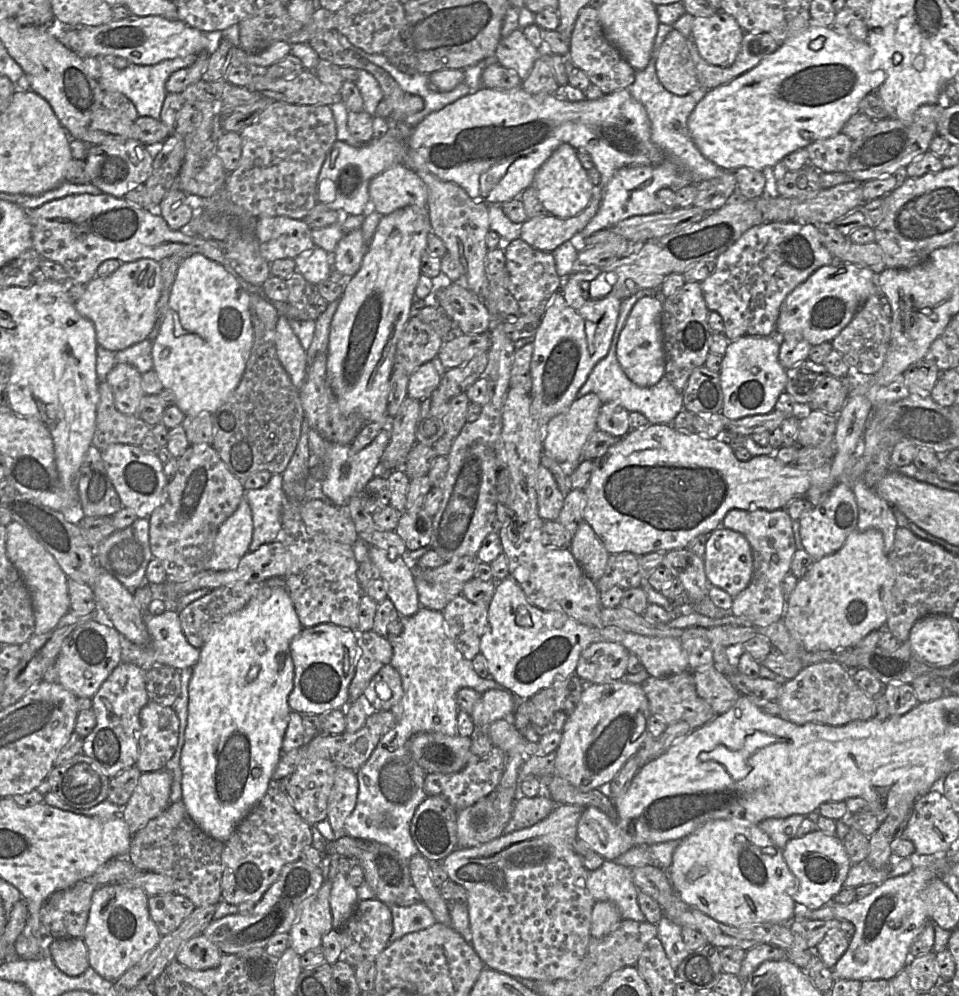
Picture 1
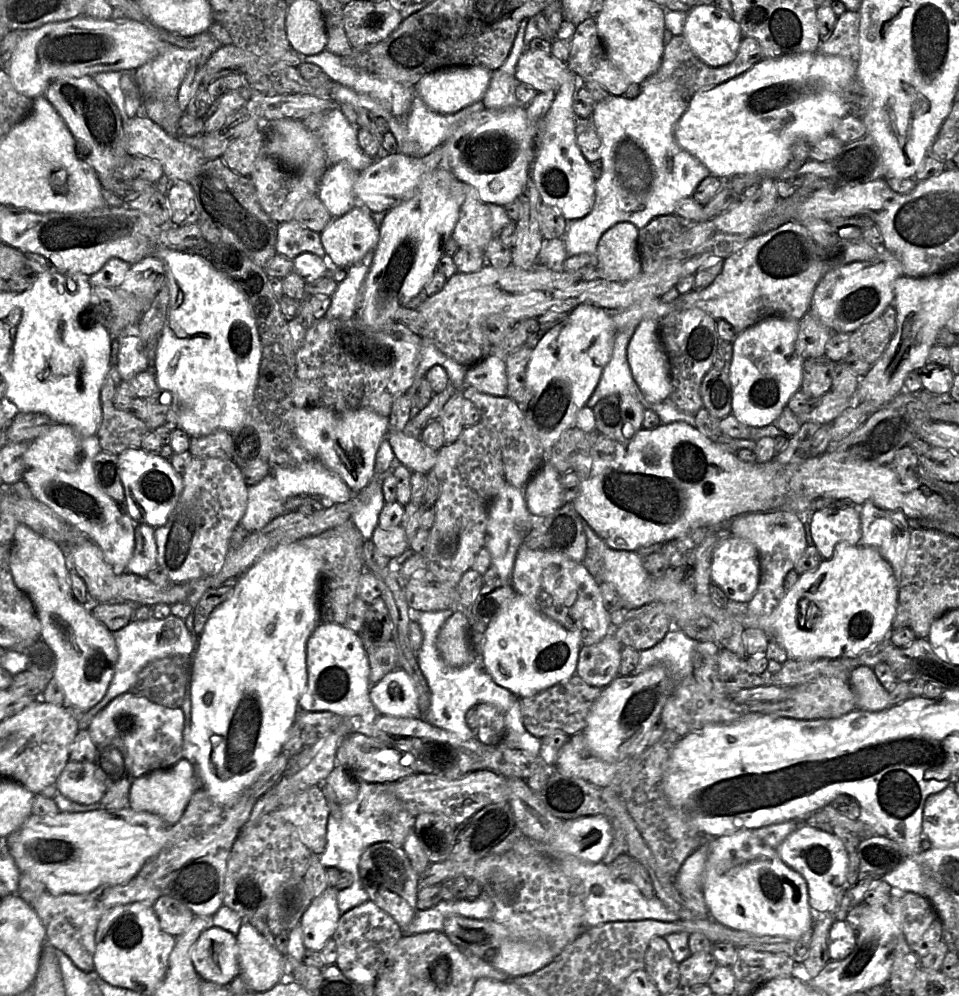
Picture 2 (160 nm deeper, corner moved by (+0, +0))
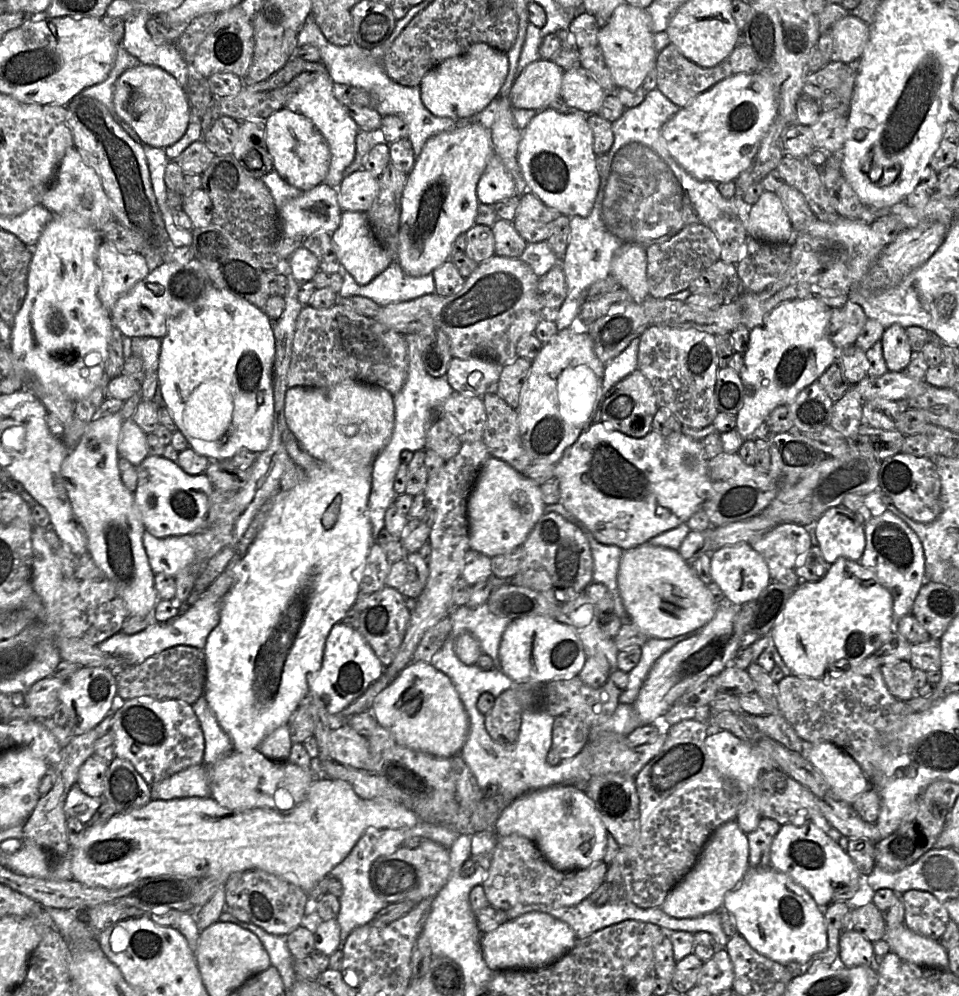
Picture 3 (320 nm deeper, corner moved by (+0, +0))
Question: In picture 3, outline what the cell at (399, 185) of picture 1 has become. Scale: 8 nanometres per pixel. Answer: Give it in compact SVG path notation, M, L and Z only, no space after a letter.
M360 169L343 178L337 189L342 211L367 212L379 194L379 178Z

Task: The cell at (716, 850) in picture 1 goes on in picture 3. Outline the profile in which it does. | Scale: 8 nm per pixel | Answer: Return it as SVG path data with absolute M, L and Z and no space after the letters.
M771 867L749 868L740 883L726 894L722 908L733 917L739 935L753 949L780 964L805 964L827 948L823 909L805 888Z

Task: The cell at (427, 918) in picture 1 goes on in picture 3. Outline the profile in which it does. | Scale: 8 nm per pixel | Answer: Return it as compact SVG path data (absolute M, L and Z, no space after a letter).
M625 897L617 901L608 901L607 903L601 906L593 905L589 901L589 899L586 898L575 906L554 908L544 904L527 904L527 905L517 905L505 912L510 919L514 919L518 916L530 912L541 912L541 913L549 914L552 917L568 924L575 933L577 939L585 938L600 929L627 920L655 924L666 931L686 931L692 934L698 932L708 932L713 936L718 946L720 946L722 949L725 949L725 946L727 945L730 939L730 937L726 935L726 933L722 928L718 913L709 913L695 918L674 918L667 915L661 909L661 907L640 908L635 904L633 904L632 902L630 902Z

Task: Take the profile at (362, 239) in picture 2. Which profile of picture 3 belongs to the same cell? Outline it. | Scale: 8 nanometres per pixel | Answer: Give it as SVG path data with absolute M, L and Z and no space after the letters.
M342 211L340 224L330 238L341 266L359 285L368 284L392 263L391 256L372 235L366 212Z

